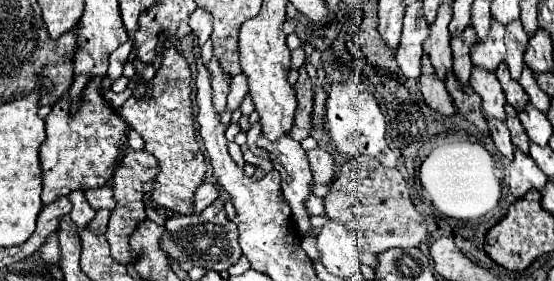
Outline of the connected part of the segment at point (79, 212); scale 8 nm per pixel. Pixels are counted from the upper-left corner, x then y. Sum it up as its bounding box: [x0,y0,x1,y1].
[68,191,96,229]

